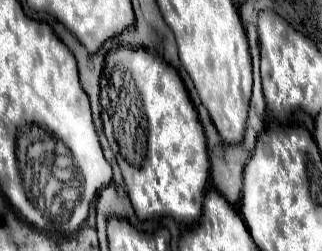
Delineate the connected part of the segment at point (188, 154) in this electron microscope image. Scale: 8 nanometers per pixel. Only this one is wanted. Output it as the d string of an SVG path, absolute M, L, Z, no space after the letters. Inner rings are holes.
M118 47L106 57L100 81L100 103L104 133L108 139L132 143L136 151L140 151L140 147L144 147L144 139L148 139L148 151L144 151L140 167L136 167L136 163L128 163L128 159L118 159L138 219L144 221L170 216L176 221L196 223L200 217L210 163L204 129L176 69L152 51ZM132 99L136 99L140 107L132 107ZM136 111L144 111L144 119L140 119L140 123L148 123L144 139L136 139L136 127L132 127L132 123L136 123Z

